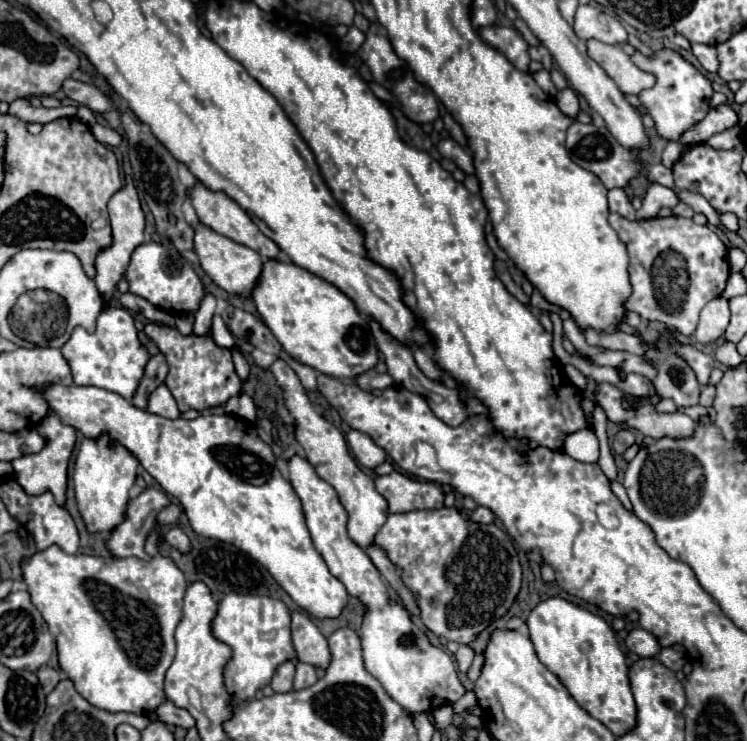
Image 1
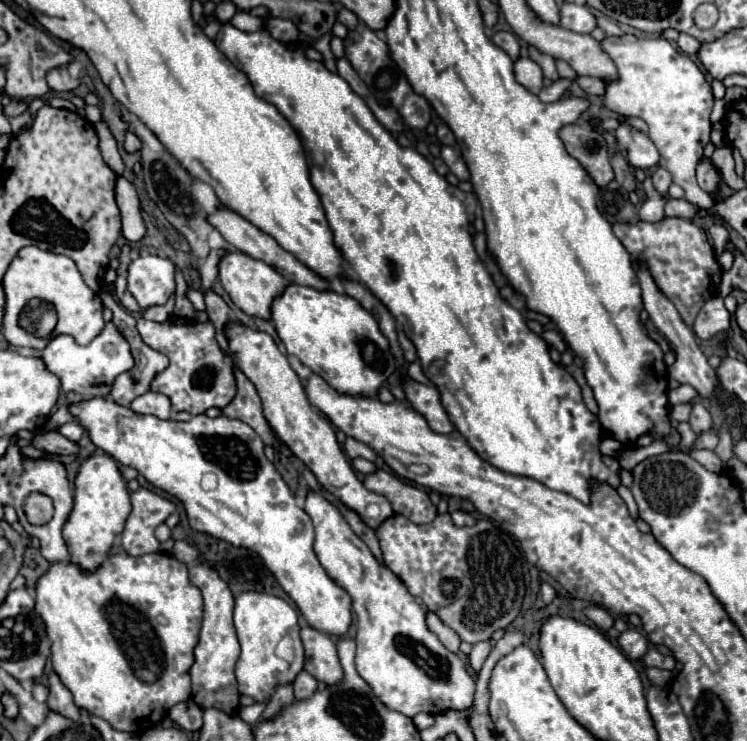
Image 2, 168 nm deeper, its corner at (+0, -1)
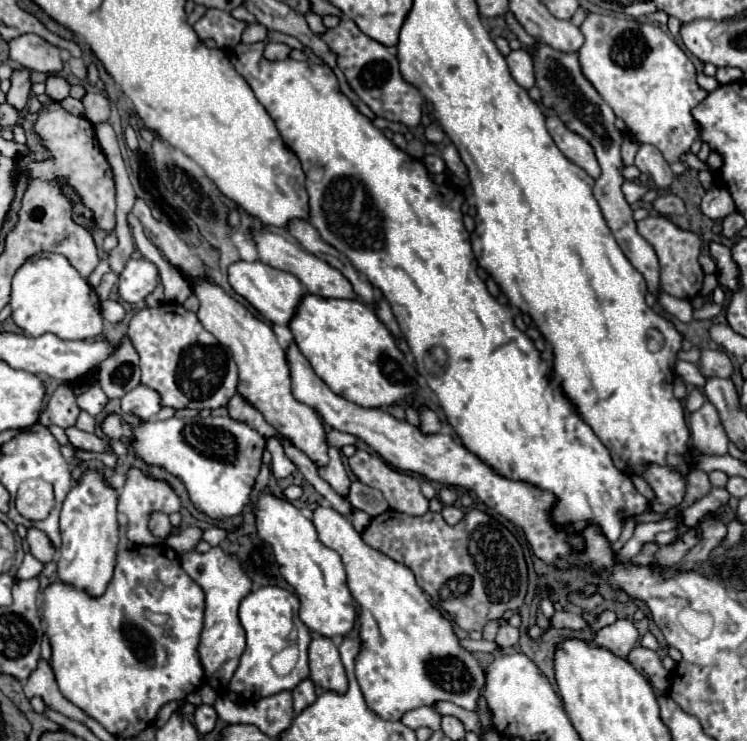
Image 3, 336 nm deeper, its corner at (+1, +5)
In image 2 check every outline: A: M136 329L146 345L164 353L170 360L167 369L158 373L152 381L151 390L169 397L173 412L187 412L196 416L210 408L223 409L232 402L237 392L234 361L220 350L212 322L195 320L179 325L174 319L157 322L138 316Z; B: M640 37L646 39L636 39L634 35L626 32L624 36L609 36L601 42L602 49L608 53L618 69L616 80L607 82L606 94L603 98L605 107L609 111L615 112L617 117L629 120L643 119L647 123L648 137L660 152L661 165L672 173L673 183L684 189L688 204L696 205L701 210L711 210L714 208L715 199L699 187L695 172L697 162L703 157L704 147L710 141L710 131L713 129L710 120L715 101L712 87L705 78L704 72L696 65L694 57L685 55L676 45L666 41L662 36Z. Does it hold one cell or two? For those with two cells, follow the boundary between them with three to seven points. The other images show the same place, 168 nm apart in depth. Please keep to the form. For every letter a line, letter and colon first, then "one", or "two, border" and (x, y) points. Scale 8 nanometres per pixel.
A: one
B: one

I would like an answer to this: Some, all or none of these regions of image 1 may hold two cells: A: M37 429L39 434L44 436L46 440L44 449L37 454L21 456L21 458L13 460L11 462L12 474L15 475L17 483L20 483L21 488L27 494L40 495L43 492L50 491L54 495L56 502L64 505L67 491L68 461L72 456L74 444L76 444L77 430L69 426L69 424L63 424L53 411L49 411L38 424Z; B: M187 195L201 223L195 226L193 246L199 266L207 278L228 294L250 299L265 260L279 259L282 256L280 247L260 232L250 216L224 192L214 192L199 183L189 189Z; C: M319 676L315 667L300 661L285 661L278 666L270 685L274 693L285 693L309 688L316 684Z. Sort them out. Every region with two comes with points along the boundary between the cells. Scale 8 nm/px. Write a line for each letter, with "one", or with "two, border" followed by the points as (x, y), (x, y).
A: one
B: two, border (201, 225), (205, 225), (238, 243), (251, 247), (264, 260)
C: two, border (296, 661), (294, 663), (292, 681), (293, 690)

